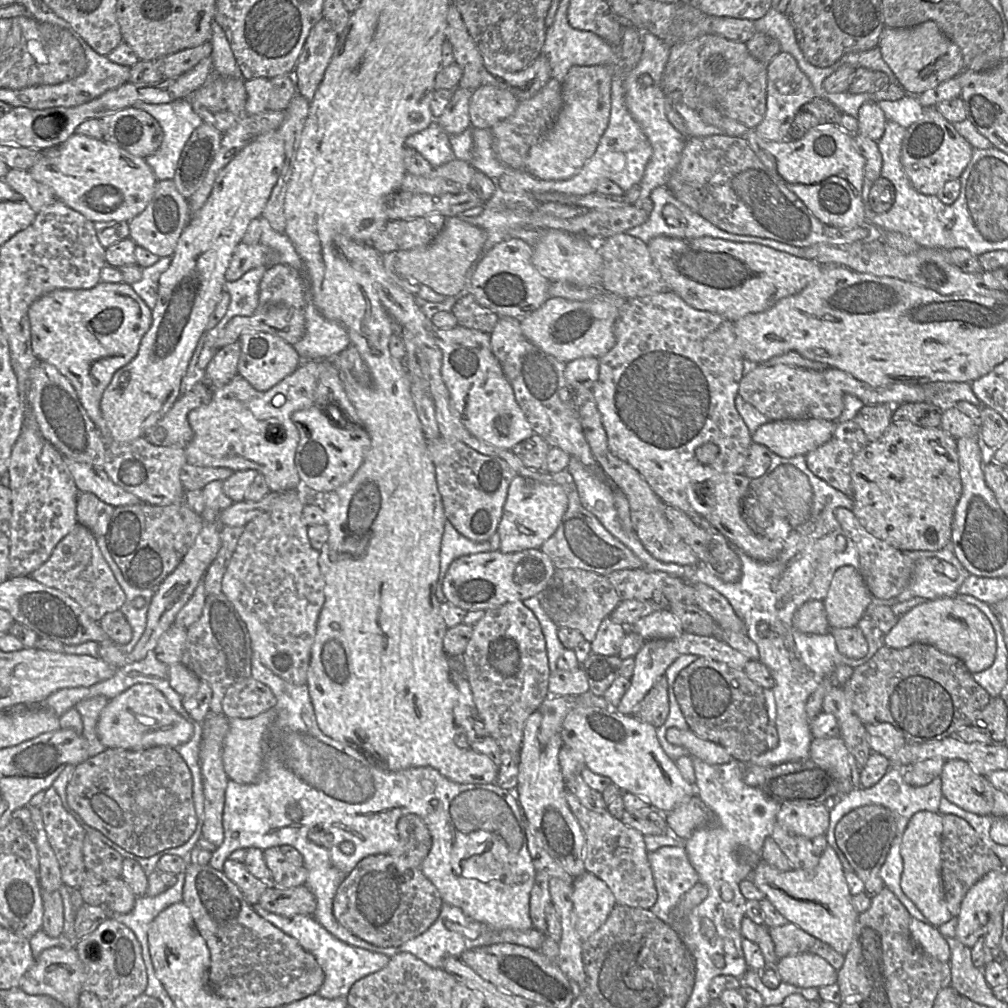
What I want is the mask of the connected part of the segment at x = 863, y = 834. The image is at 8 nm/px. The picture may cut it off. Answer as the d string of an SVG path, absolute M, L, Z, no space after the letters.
M881 805L856 808L843 816L835 827L836 844L844 854L851 870L864 882L864 893L870 898L879 894L885 887L879 871L886 860L896 832L897 824L894 814Z

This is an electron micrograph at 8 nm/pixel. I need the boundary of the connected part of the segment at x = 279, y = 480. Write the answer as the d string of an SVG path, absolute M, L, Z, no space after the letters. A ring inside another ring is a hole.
M302 361L300 366L278 384L261 392L239 374L228 384L214 388L212 400L188 414L188 422L194 437L185 448L187 462L201 467L225 467L235 471L256 470L267 481L271 492L300 489L302 482L295 466L295 455L300 434L291 416L294 412L314 406L315 391L318 385L318 361ZM272 428L269 435L265 430Z

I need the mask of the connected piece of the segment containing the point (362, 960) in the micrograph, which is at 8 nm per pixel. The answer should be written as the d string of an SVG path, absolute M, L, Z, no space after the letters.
M258 903L252 905L252 908L263 919L297 940L300 946L316 959L325 976L324 982L317 992L317 995L322 998L346 998L350 988L356 981L380 971L387 966L390 960L385 955L356 948L338 940L322 927L313 916L284 917L266 911Z

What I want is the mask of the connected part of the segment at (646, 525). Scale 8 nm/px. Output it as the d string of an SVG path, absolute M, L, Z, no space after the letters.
M575 389L575 406L583 430L583 434L591 453L605 477L614 488L620 490L627 498L633 530L644 548L657 560L663 563L675 563L682 566L697 566L699 558L691 547L675 532L668 521L666 504L655 494L641 474L626 462L614 456L608 447L607 435L602 424L592 390Z

